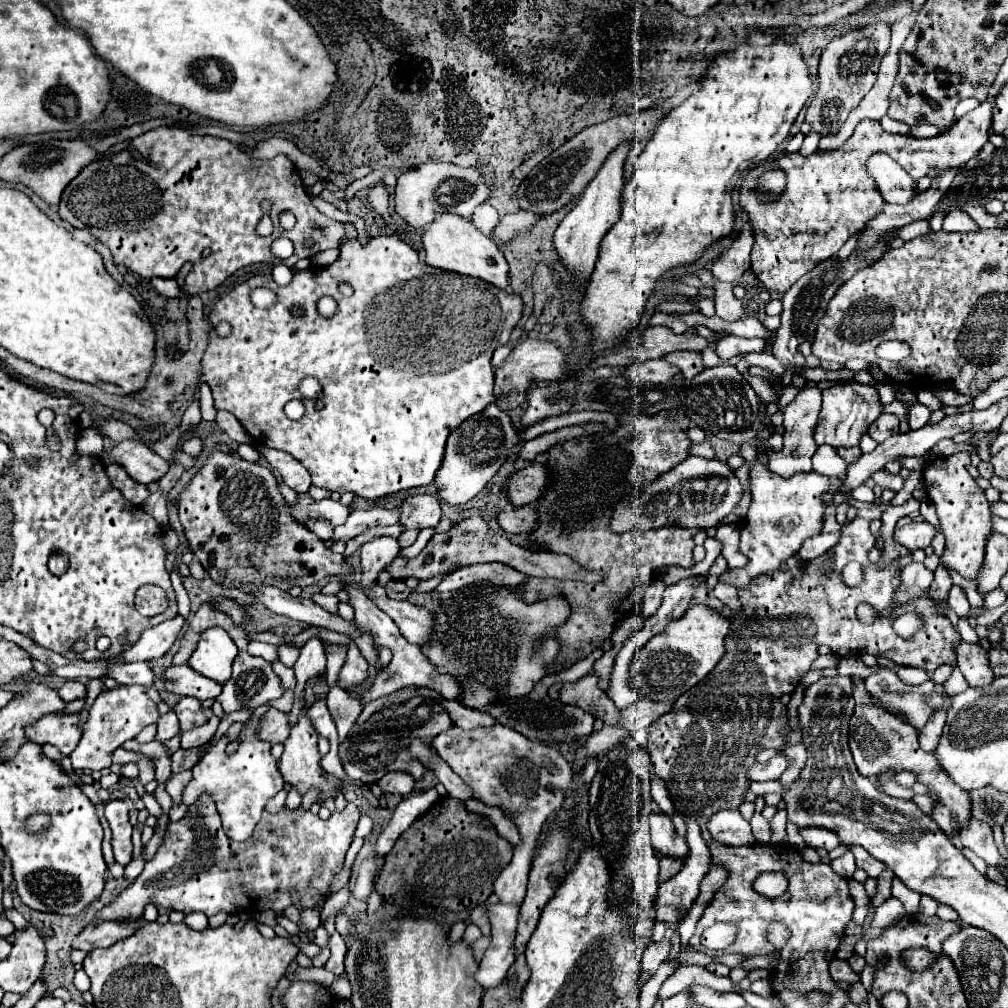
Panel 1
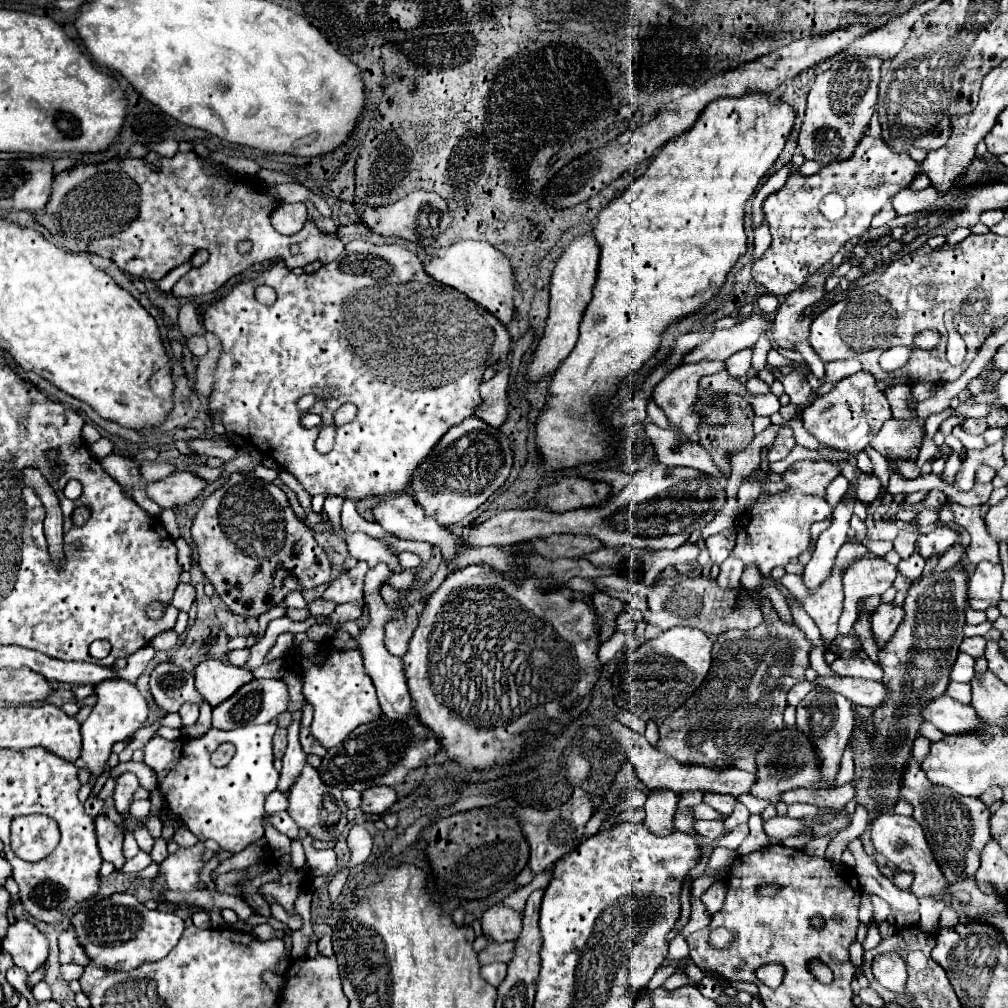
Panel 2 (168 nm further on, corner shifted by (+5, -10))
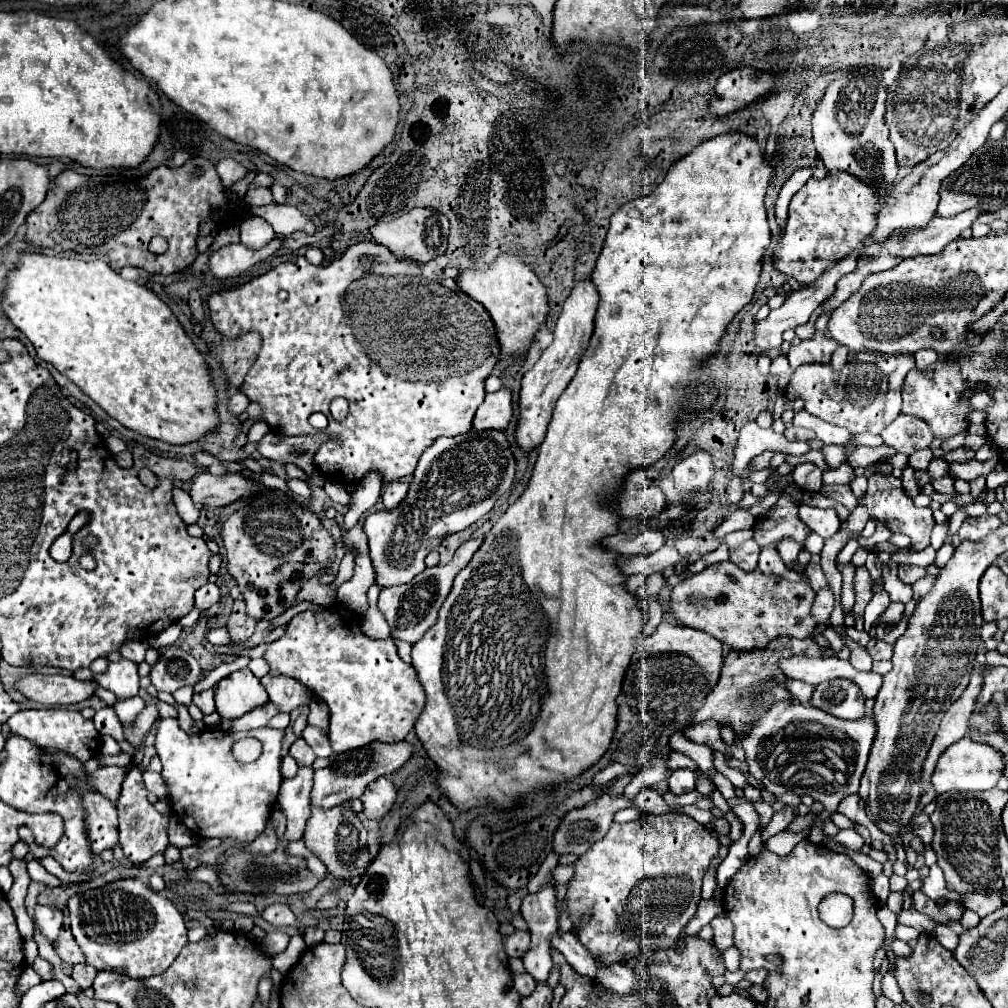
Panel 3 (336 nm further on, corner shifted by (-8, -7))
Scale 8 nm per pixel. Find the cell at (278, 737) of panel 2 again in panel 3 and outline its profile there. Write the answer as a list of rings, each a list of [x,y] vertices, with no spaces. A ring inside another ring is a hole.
[[[297,739],[297,741],[291,745],[289,755],[299,763],[299,767],[311,767],[313,761],[317,759],[317,755],[313,753],[313,749],[311,749],[303,739]]]

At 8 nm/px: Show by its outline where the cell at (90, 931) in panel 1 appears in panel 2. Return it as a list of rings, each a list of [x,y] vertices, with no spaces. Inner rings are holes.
[[[74,930],[64,932],[58,940],[60,940],[60,964],[70,964],[70,962],[82,964],[82,966],[90,964],[90,958],[82,948],[82,944],[78,942],[78,936]]]

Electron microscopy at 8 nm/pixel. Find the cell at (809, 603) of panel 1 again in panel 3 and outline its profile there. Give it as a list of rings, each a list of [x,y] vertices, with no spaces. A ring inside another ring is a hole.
[[[785,639],[785,641],[777,641],[777,645],[773,645],[773,649],[763,649],[761,653],[727,655],[719,683],[707,695],[705,705],[697,713],[693,713],[693,721],[703,721],[703,719],[717,719],[719,723],[729,721],[733,725],[733,729],[739,731],[739,729],[743,729],[743,725],[749,725],[751,721],[755,721],[755,717],[765,713],[765,709],[769,709],[769,705],[773,705],[773,701],[783,701],[783,699],[795,701],[783,685],[785,677],[783,677],[783,671],[777,667],[777,661],[781,657],[791,657],[801,651],[809,651],[813,657],[819,655],[819,647],[813,639],[811,641]]]

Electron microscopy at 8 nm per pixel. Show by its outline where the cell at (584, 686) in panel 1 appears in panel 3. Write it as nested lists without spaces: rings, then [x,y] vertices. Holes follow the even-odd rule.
[[[668,759],[660,760],[657,762],[657,765],[653,765],[653,767],[641,771],[639,775],[633,777],[633,781],[631,781],[629,785],[627,785],[627,789],[625,789],[625,797],[633,801],[639,789],[657,784],[663,781],[663,779],[668,779],[671,773],[672,771],[668,768]]]

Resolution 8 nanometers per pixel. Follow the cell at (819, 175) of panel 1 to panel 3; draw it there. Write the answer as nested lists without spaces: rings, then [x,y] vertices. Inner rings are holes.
[[[829,173],[825,179],[809,179],[791,199],[789,223],[781,247],[773,255],[775,267],[805,285],[815,281],[837,257],[853,253],[873,231],[873,217],[877,217],[877,205],[887,195],[877,195],[873,185],[853,179],[847,173]]]

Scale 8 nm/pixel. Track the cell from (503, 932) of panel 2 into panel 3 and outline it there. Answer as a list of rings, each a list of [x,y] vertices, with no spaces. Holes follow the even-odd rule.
[[[515,931],[515,935],[509,935],[505,939],[505,951],[509,957],[521,959],[529,951],[529,933],[527,931]]]

